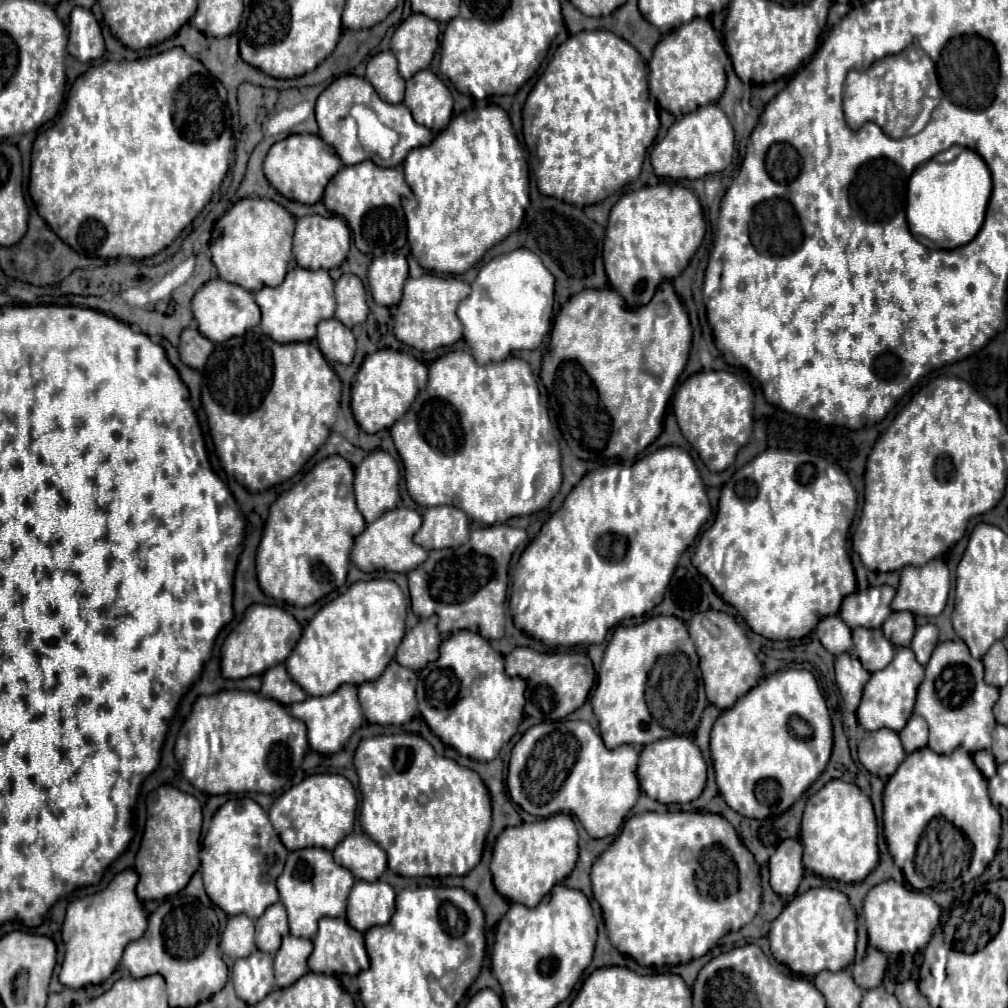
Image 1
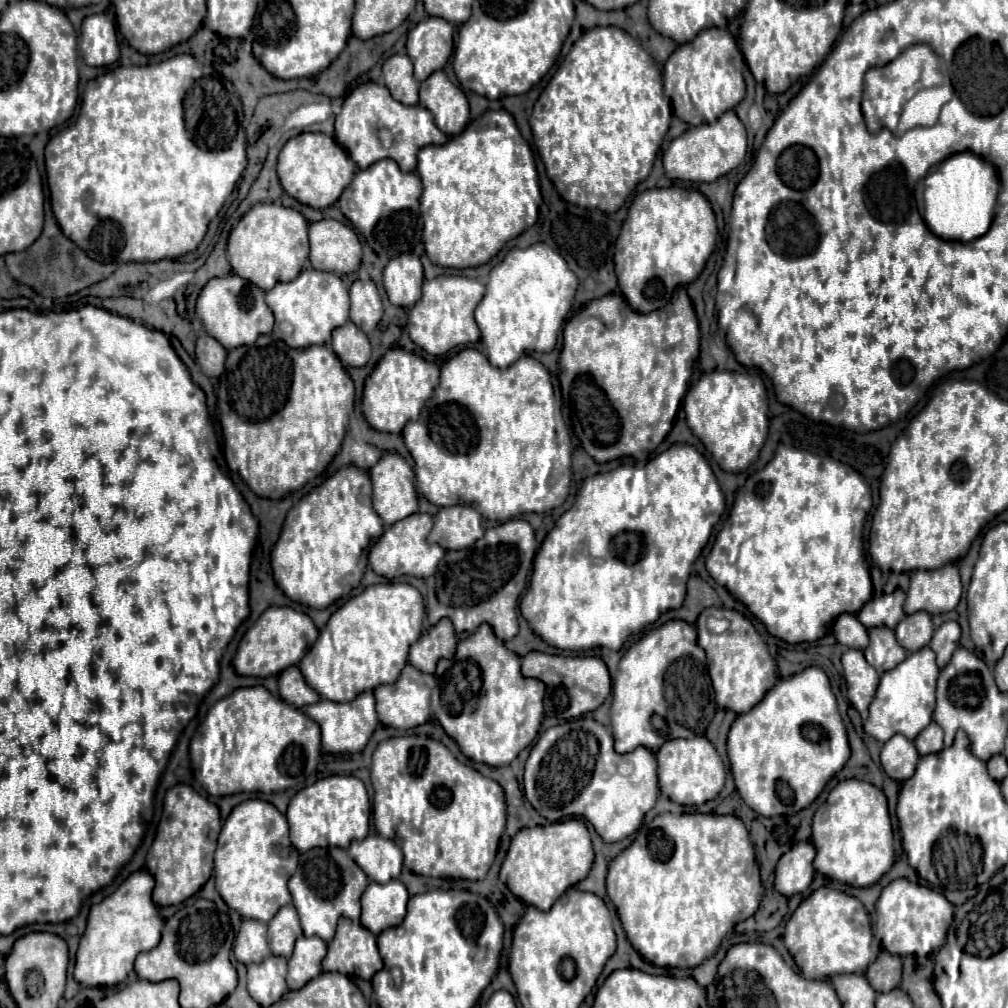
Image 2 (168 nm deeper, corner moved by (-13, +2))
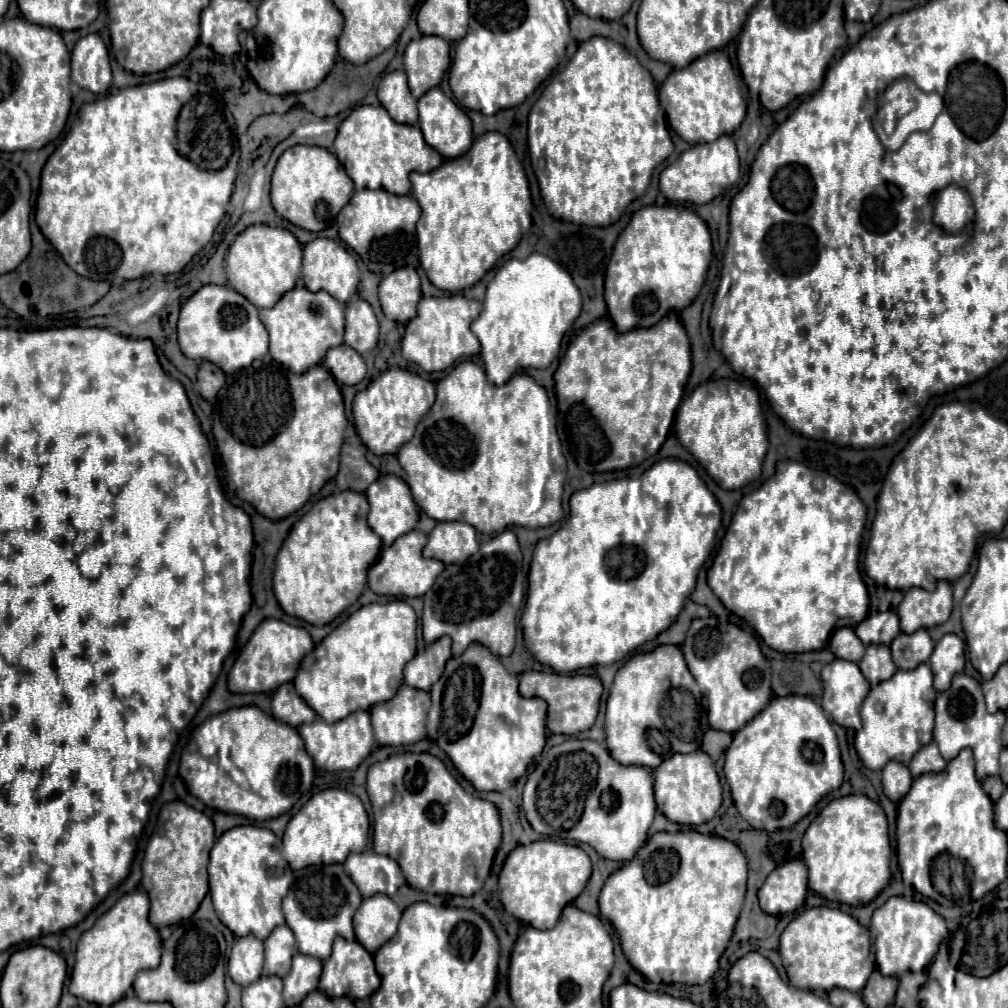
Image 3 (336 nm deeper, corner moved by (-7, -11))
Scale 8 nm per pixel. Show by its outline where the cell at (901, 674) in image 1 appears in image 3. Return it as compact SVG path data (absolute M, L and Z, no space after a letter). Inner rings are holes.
M920 663L910 671L898 669L888 681L872 687L860 711L862 731L854 739L854 747L862 763L874 771L882 769L892 759L908 765L912 753L932 741L934 699L936 691L932 687L932 671L928 663Z

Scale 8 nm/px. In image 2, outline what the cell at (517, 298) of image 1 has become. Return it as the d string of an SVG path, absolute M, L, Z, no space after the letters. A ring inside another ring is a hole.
M538 242L524 250L512 248L506 258L492 268L486 294L474 312L490 364L504 370L524 352L552 352L572 308L576 288L578 278L566 260L548 244Z

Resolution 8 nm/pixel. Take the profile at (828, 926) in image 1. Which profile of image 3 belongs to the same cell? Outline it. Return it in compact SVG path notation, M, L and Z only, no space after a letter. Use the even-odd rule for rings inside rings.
M814 907L798 913L780 935L780 957L790 985L808 991L830 991L834 987L862 991L874 971L874 963L868 963L868 929L852 915L832 907Z

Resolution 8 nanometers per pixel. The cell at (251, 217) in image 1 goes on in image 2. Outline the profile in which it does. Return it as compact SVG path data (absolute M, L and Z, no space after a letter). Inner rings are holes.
M254 204L232 228L226 254L234 274L250 280L252 284L258 284L258 288L268 292L276 282L294 280L308 260L308 222L292 208L276 204Z

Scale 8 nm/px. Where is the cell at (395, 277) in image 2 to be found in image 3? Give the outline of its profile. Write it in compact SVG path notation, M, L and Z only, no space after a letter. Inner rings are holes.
M408 267L392 271L380 281L378 297L388 319L408 323L412 317L416 317L416 303L422 297L418 273Z

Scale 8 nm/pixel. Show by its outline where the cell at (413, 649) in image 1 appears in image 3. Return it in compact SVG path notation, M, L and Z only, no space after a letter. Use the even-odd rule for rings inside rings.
M440 637L424 653L418 653L404 667L404 683L412 685L414 689L428 691L432 683L438 681L448 659L450 659L450 639Z

